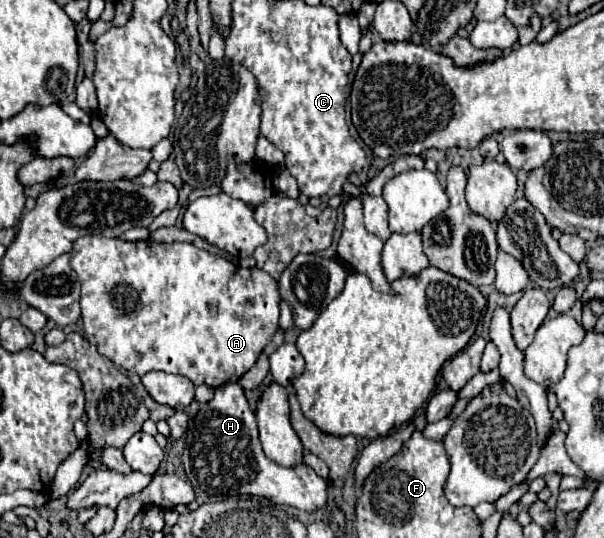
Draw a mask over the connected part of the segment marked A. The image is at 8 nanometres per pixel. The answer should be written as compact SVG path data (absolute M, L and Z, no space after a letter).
M86 235L74 243L70 265L82 281L80 305L88 341L116 367L124 367L140 377L148 371L164 371L184 375L194 385L204 383L210 387L238 381L256 363L278 329L280 293L276 281L256 267L240 267L192 243L128 243Z

